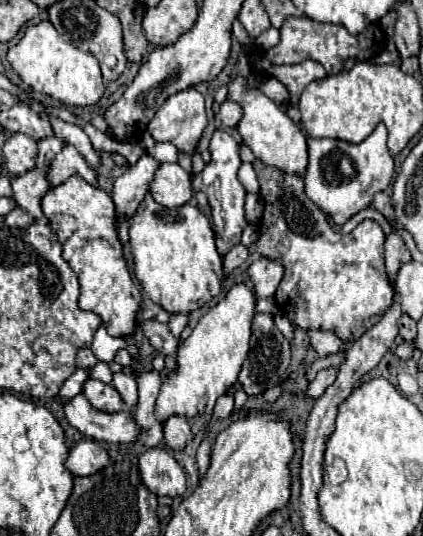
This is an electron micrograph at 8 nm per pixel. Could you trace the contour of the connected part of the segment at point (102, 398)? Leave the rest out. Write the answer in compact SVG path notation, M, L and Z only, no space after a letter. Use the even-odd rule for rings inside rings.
M86 379L82 393L100 411L114 413L114 411L122 409L122 399L112 385L106 385L106 383L96 381L96 379Z

